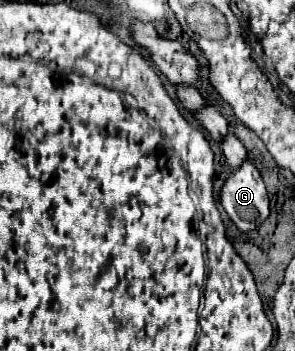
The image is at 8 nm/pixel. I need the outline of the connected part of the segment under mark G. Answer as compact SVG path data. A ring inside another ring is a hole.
M249 159L225 179L219 197L239 231L257 229L269 217L269 197L263 179Z

